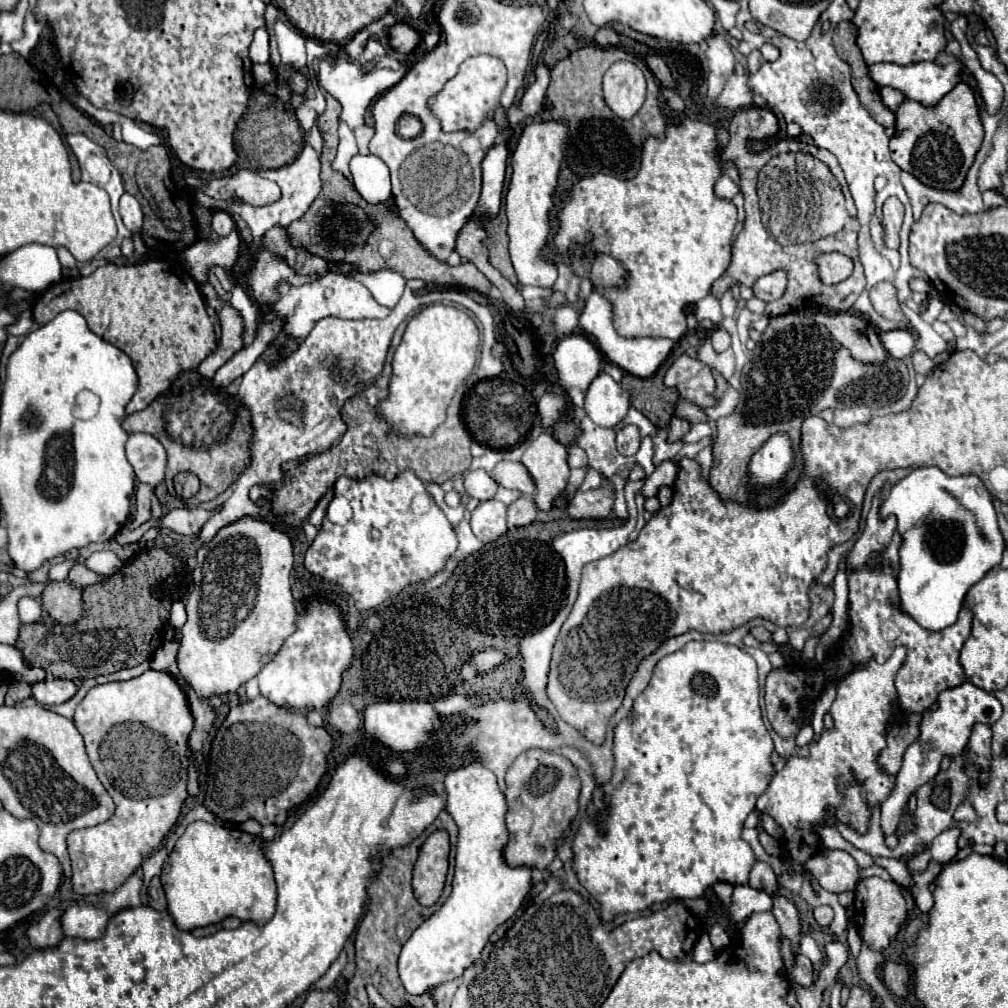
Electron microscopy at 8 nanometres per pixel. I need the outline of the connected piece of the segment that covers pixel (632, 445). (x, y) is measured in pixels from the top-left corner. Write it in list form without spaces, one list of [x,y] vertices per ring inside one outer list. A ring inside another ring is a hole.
[[[625,425],[617,431],[617,451],[625,457],[631,457],[637,453],[639,441],[641,441],[641,435],[635,425]]]

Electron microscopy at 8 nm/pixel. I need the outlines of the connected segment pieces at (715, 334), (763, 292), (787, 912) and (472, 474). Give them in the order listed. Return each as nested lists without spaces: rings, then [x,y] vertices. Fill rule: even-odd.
[[[713,327],[711,329],[711,343],[715,351],[725,351],[731,345],[731,335],[723,327]]]
[[[777,269],[777,271],[769,273],[769,275],[763,275],[753,285],[755,297],[765,301],[765,303],[783,297],[785,289],[787,289],[787,271],[785,269]]]
[[[777,895],[775,897],[775,903],[773,903],[773,915],[783,931],[783,935],[791,941],[791,947],[795,949],[799,945],[799,939],[801,939],[801,927],[799,927],[799,915],[797,915],[797,909],[793,903],[789,903],[785,897]]]
[[[475,469],[469,471],[465,475],[465,491],[469,497],[475,497],[479,501],[487,501],[493,499],[493,495],[497,493],[497,481],[483,469]]]

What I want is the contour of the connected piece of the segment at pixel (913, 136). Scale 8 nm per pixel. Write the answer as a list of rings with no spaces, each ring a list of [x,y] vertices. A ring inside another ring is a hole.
[[[959,81],[933,107],[923,107],[917,101],[903,101],[897,109],[895,135],[891,137],[891,157],[903,169],[919,177],[923,183],[939,189],[957,189],[963,185],[983,139],[983,123],[979,105],[971,85]]]

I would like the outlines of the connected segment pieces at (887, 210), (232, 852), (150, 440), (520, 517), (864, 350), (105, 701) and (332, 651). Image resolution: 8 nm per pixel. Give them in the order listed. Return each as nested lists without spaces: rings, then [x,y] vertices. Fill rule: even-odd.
[[[889,197],[883,205],[883,229],[885,239],[899,239],[899,227],[903,223],[903,203],[897,197]]]
[[[195,821],[179,837],[173,853],[163,865],[161,883],[167,897],[167,913],[181,931],[191,931],[195,927],[215,925],[227,917],[237,917],[245,923],[263,925],[271,919],[277,907],[277,887],[271,871],[271,863],[263,851],[265,839],[261,835],[251,835],[241,829],[227,829],[219,823]]]
[[[131,433],[127,443],[127,461],[131,463],[135,477],[139,483],[145,483],[149,487],[157,487],[163,481],[165,471],[165,451],[163,445],[147,433]]]
[[[521,495],[507,509],[509,527],[525,527],[525,525],[531,525],[535,519],[537,519],[537,505],[531,497]]]
[[[815,313],[811,319],[819,325],[825,325],[857,361],[883,363],[887,359],[887,351],[879,339],[877,329],[871,327],[865,319],[853,313]]]
[[[149,669],[143,675],[129,681],[95,685],[79,703],[73,721],[77,731],[85,739],[85,749],[99,781],[115,801],[115,813],[105,823],[71,831],[71,835],[67,837],[71,871],[73,871],[71,883],[73,883],[73,891],[79,895],[113,893],[135,873],[135,869],[143,863],[143,859],[147,859],[161,845],[165,835],[179,819],[181,807],[187,799],[189,765],[193,763],[187,751],[189,751],[189,733],[193,731],[195,719],[189,709],[187,695],[183,693],[181,685],[173,679],[173,675],[167,671]],[[131,721],[147,725],[149,729],[157,731],[157,735],[141,735],[141,737],[137,735],[129,739],[123,739],[123,735],[107,735],[107,731],[113,725],[131,723]]]
[[[313,601],[309,609],[297,617],[297,631],[283,643],[275,659],[259,671],[261,695],[279,707],[321,711],[337,695],[341,677],[349,669],[351,659],[353,645],[339,609],[329,603]]]

